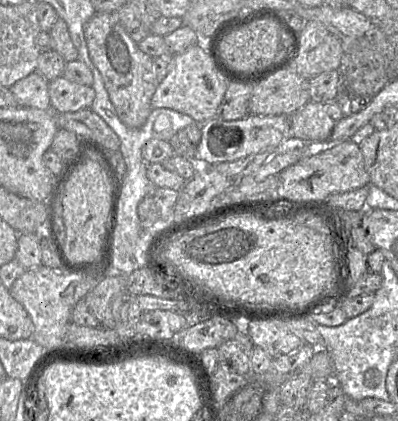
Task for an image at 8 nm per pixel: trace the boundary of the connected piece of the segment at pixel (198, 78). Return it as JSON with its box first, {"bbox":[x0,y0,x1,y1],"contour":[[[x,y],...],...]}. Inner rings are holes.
{"bbox":[151,42,228,123],"contour":[[[207,42],[188,47],[183,52],[168,57],[165,78],[158,83],[151,99],[152,108],[168,108],[191,117],[196,123],[205,123],[218,116],[228,82],[212,61]]]}

